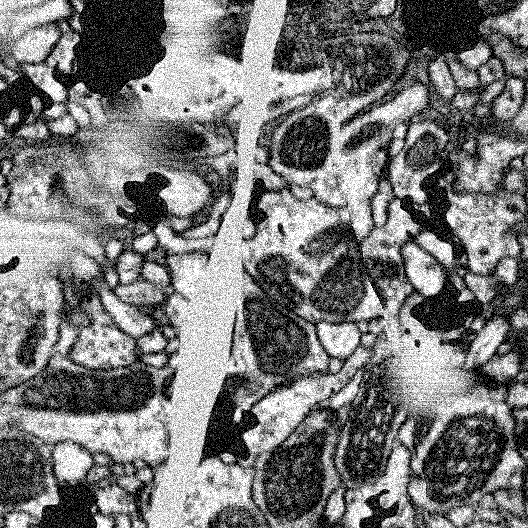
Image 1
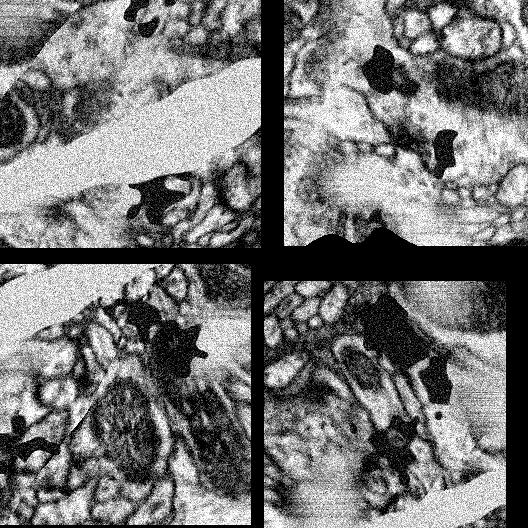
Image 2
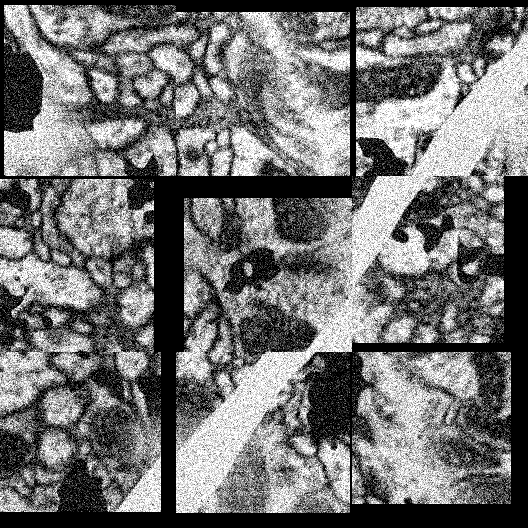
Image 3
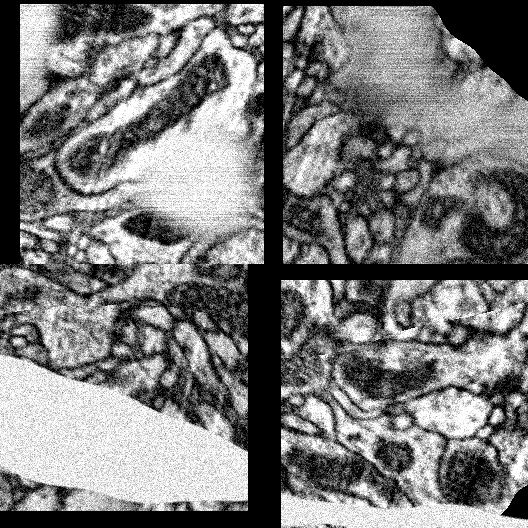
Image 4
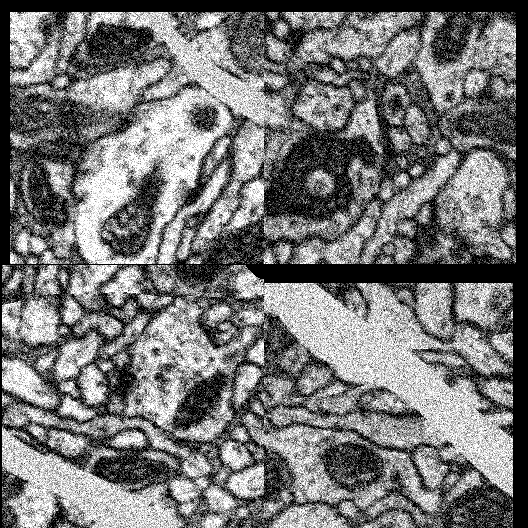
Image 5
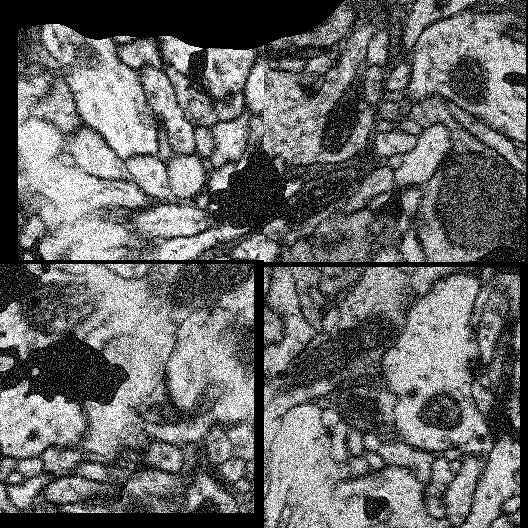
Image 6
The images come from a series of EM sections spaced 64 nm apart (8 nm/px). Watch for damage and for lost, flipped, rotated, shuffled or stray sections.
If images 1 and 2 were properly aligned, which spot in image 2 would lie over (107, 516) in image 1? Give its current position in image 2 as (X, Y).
(477, 230)

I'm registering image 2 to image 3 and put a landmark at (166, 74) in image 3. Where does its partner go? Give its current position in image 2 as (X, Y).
(314, 301)

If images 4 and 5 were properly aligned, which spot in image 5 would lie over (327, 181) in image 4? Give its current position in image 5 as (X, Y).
(462, 164)

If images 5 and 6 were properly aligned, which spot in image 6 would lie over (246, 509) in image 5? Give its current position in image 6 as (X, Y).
(439, 179)

